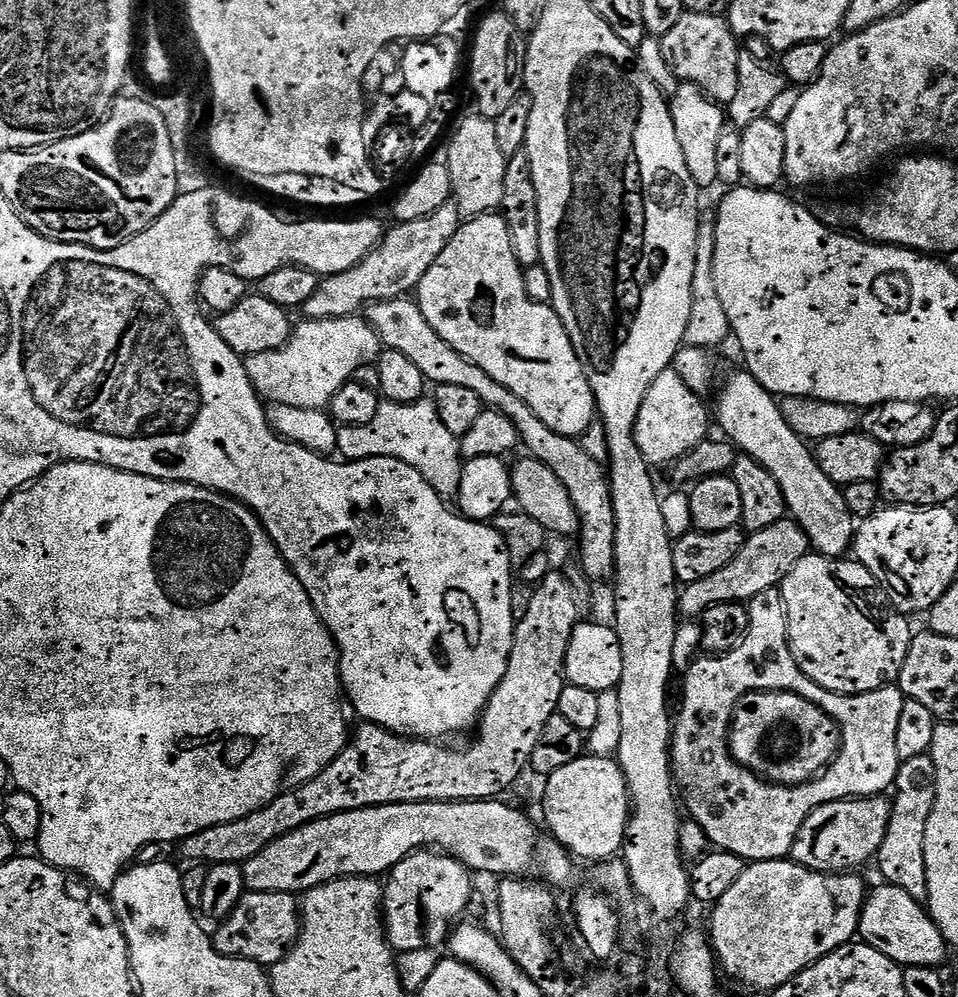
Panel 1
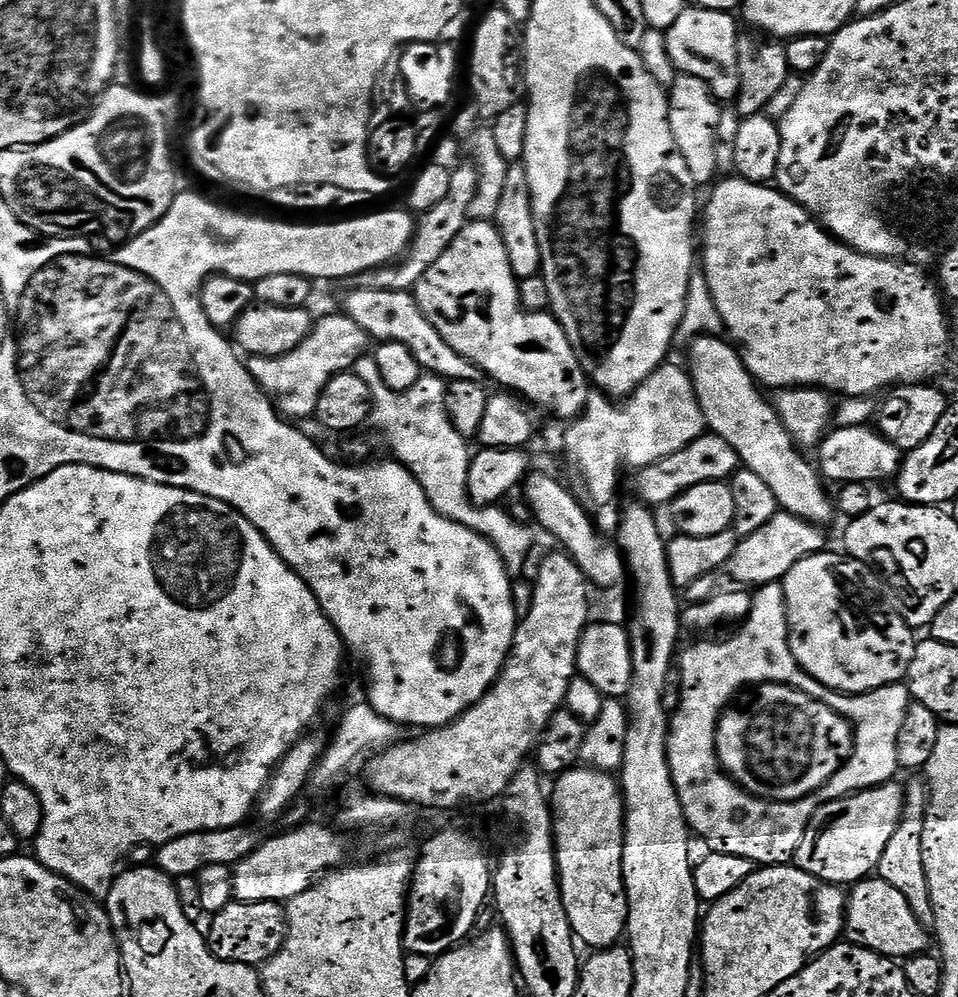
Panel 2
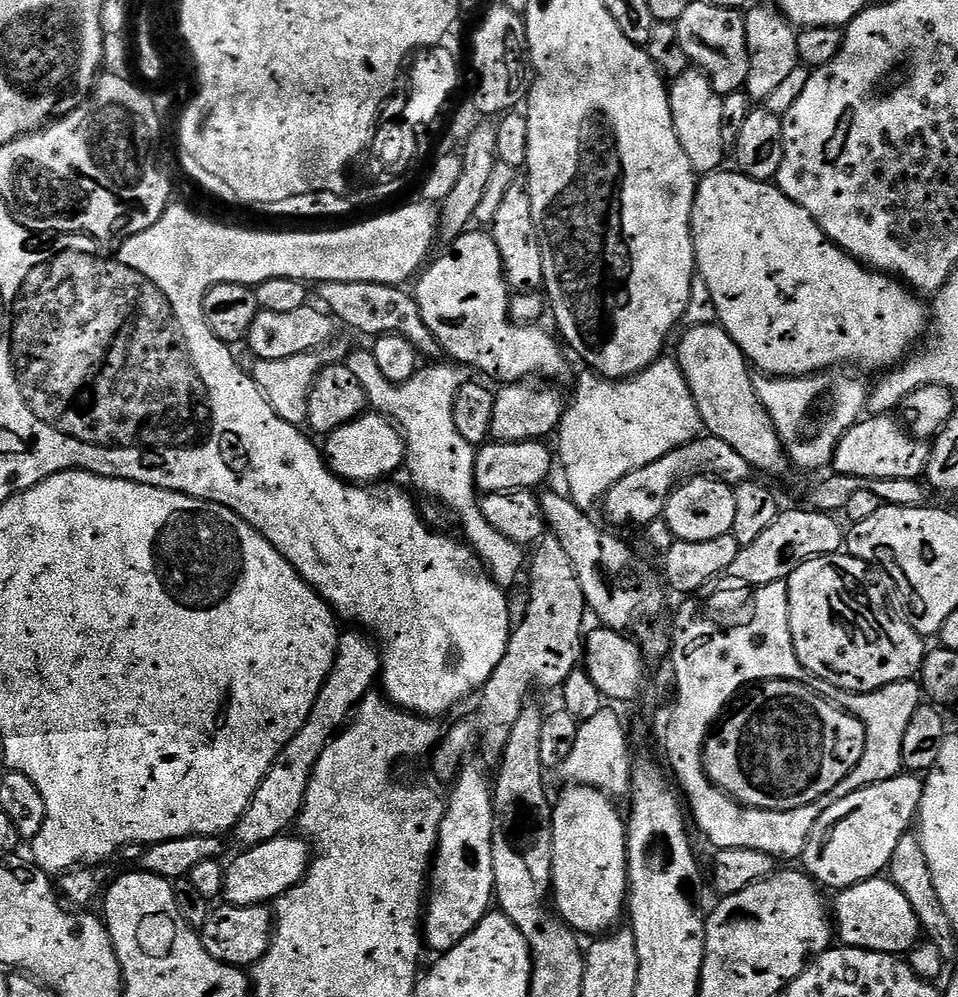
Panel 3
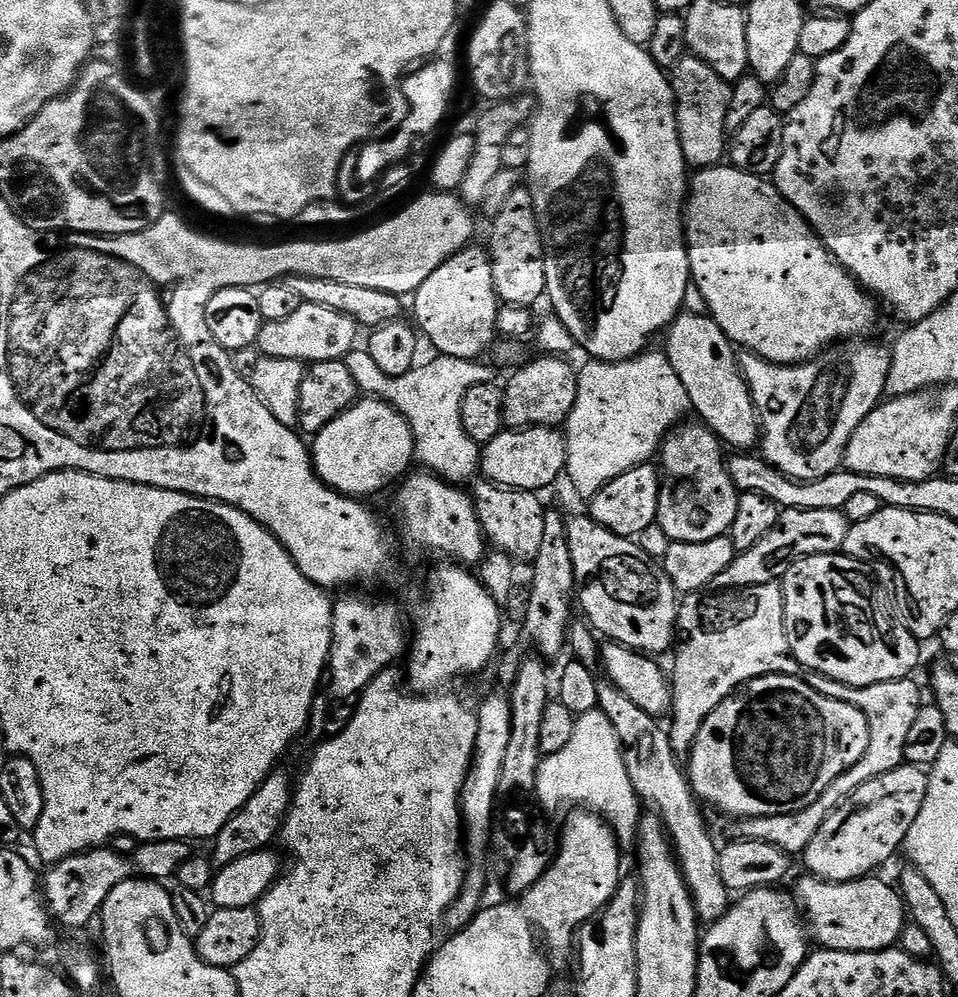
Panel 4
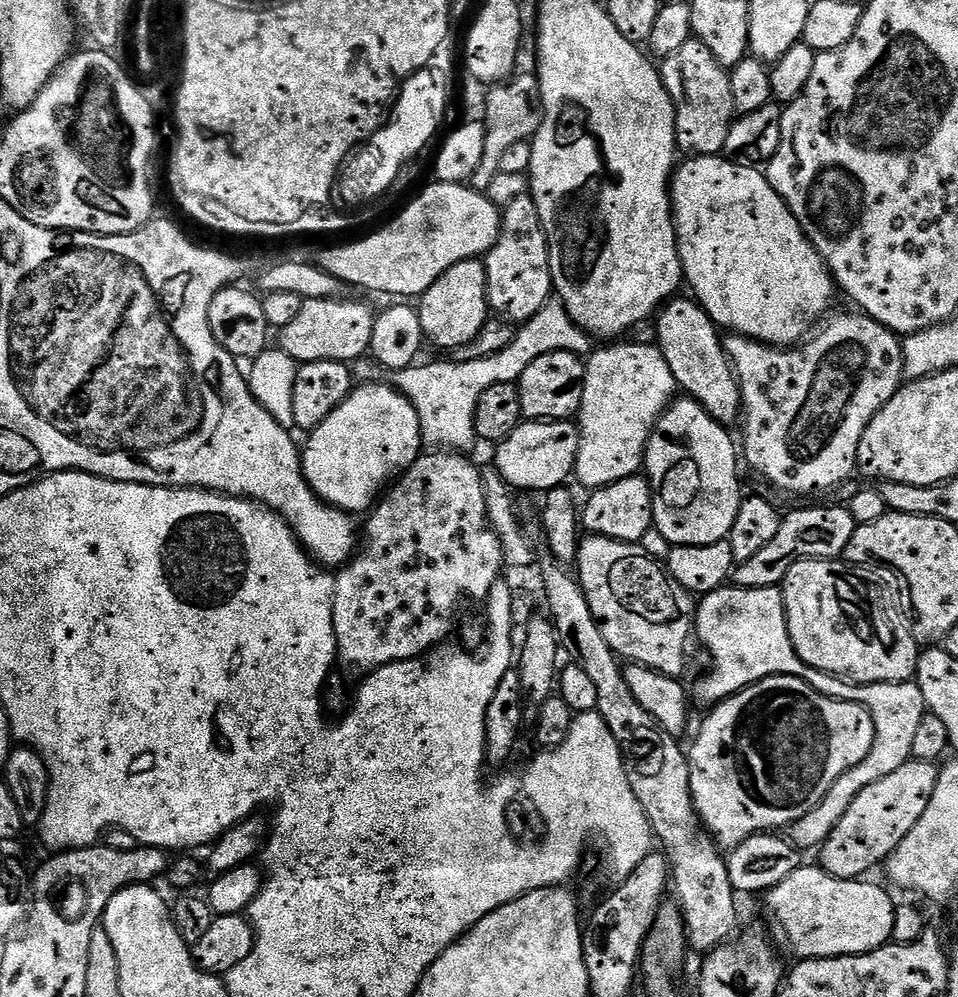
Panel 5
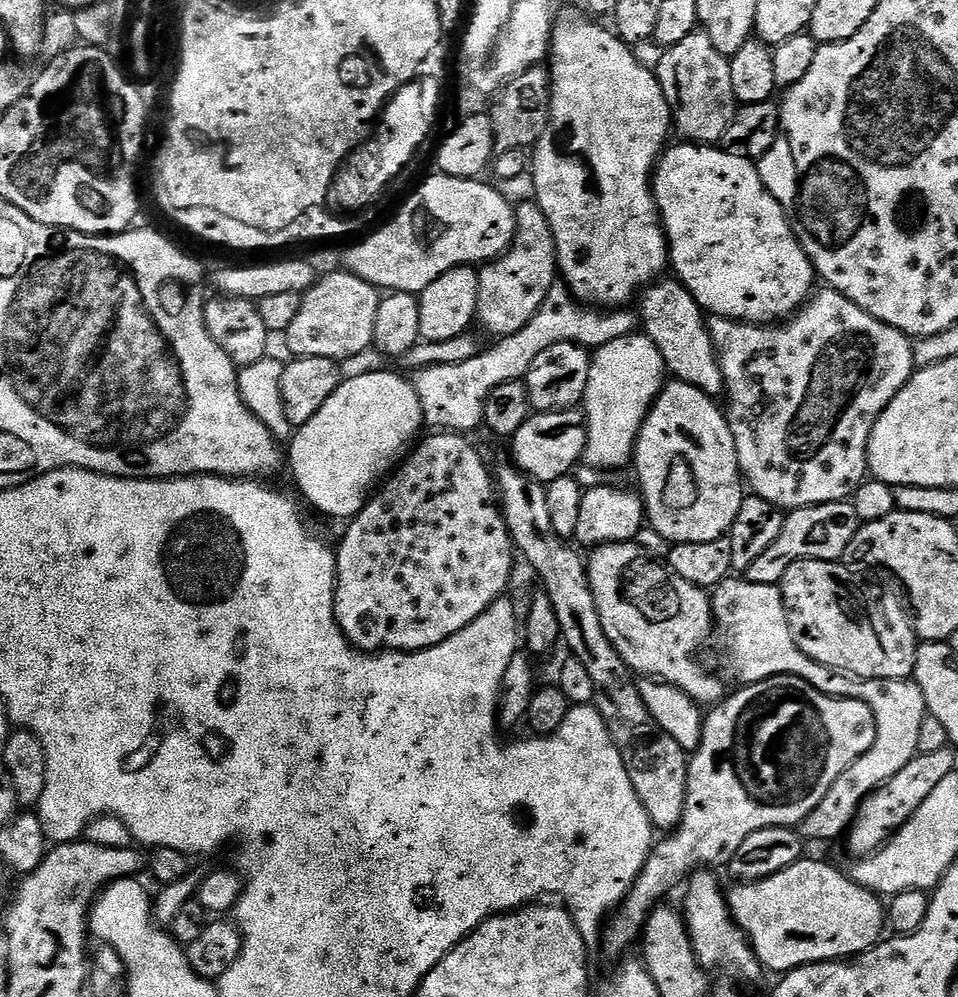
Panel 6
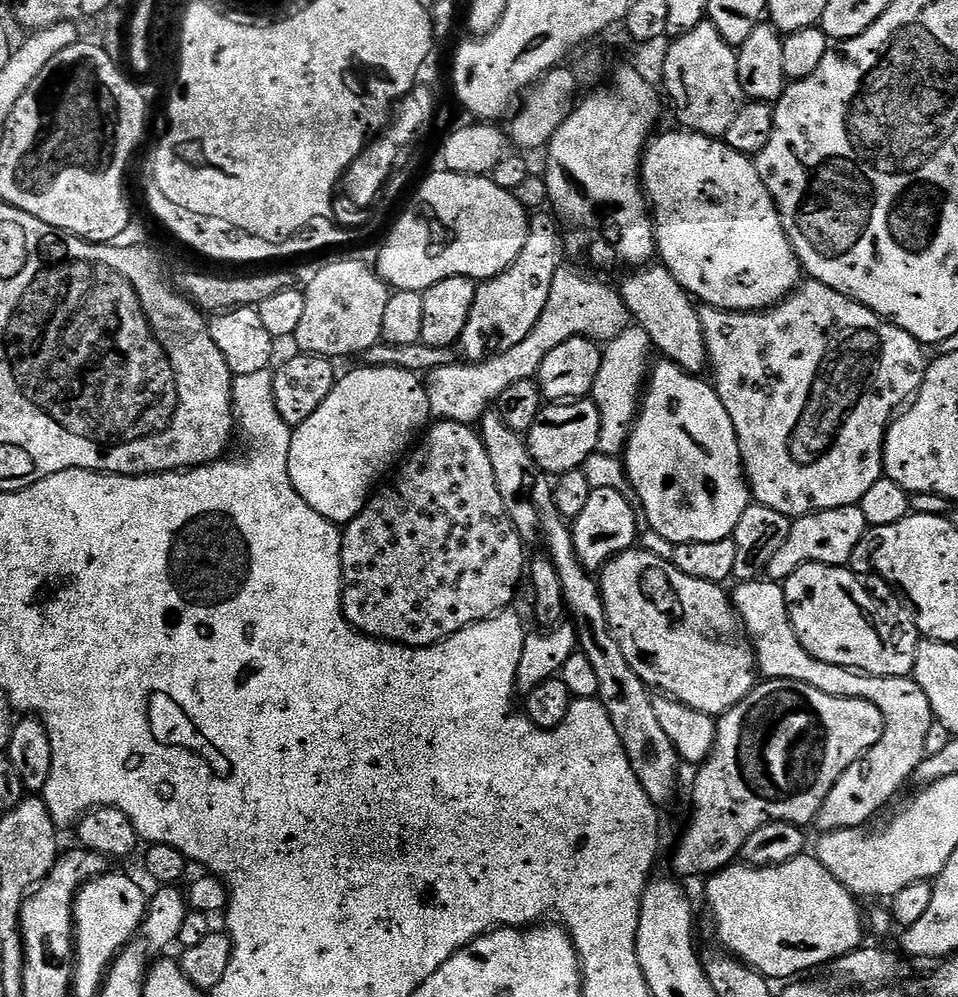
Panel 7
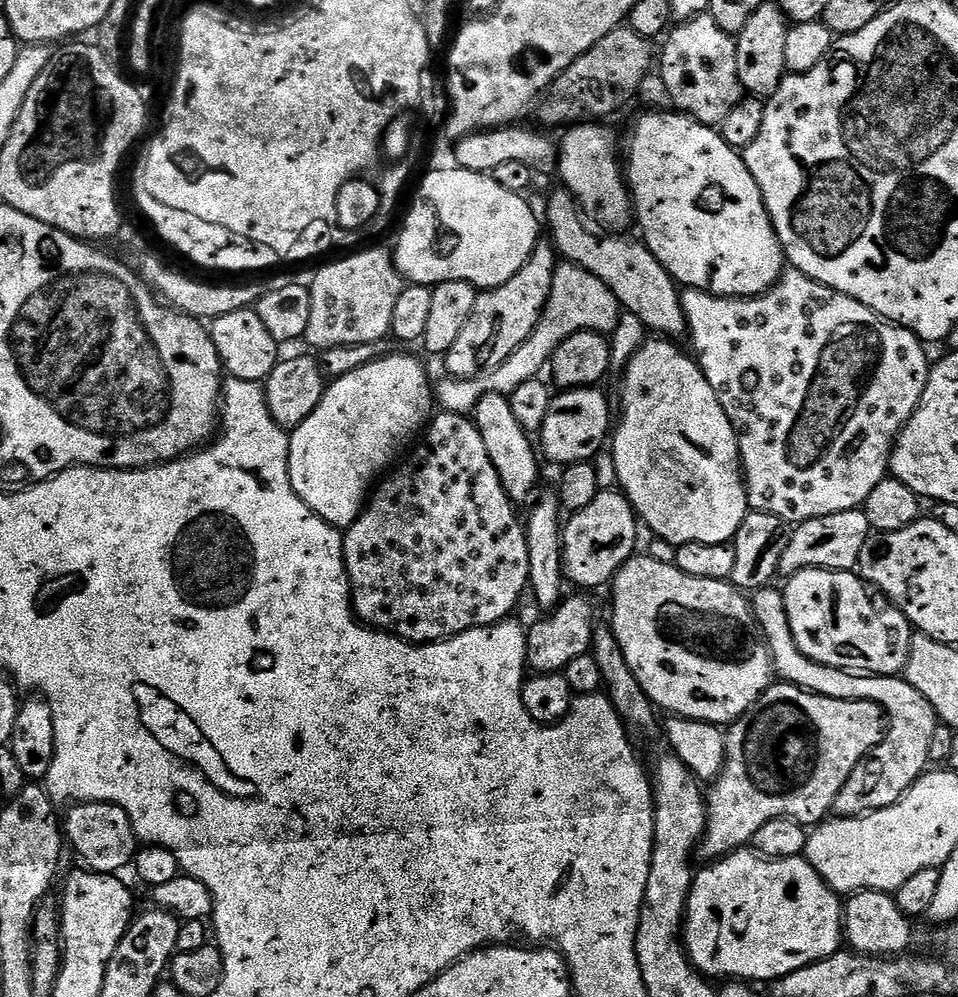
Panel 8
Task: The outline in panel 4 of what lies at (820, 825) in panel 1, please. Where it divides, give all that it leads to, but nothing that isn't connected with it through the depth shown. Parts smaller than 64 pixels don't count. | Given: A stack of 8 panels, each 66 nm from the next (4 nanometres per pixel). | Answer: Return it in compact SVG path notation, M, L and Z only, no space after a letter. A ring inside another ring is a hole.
M903 763L899 768L876 776L858 790L854 790L854 794L850 794L828 815L826 822L814 836L814 842L810 842L810 846L803 852L802 860L808 863L808 868L812 871L809 873L830 884L845 884L851 880L871 877L875 868L882 867L896 851L899 853L903 849L904 840L910 834L910 826L914 826L926 802L929 779L929 773L925 769Z

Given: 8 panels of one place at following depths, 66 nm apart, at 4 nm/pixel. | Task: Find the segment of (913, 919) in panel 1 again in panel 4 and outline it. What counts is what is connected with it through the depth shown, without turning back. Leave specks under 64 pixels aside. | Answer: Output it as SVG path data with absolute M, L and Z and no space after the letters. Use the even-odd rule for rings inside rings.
M807 878L794 888L807 927L821 949L830 952L883 952L899 941L906 923L904 897L884 880L865 878L830 884Z

